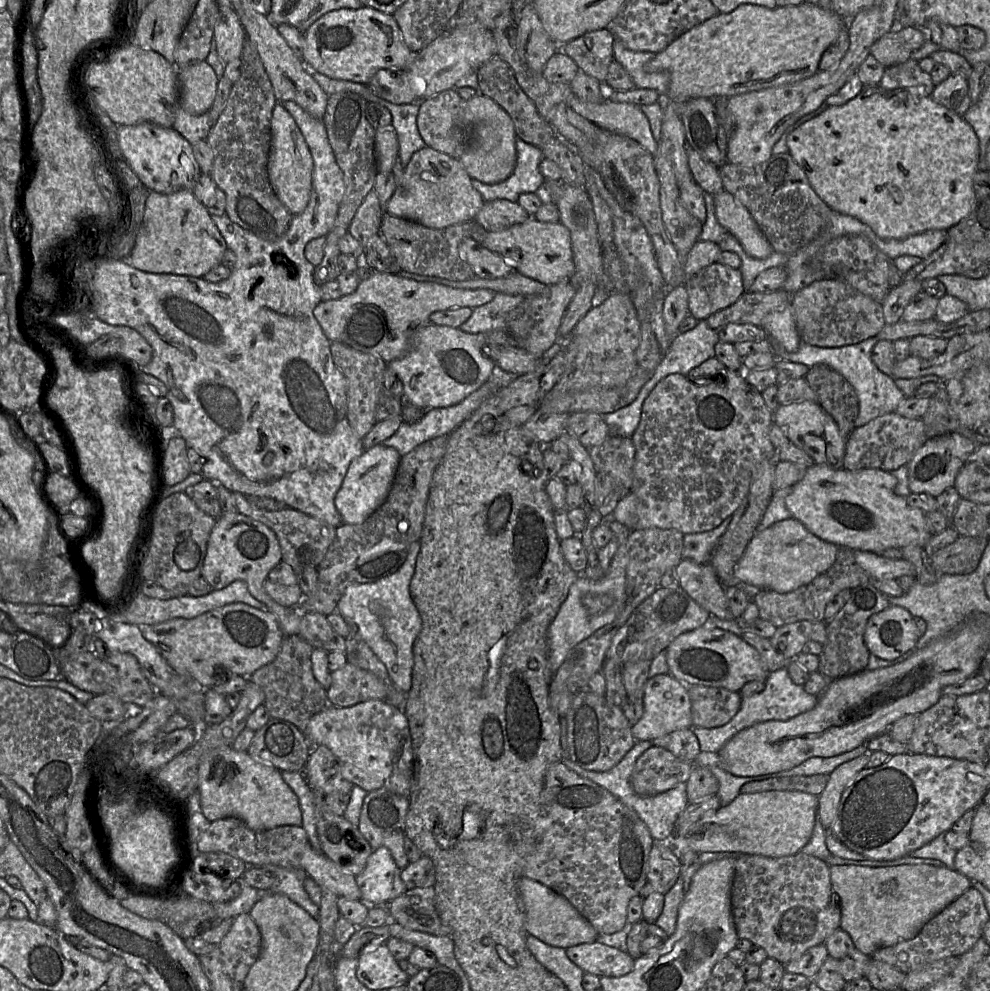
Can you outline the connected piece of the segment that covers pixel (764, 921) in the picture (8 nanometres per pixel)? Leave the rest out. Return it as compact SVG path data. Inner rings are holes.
M802 852L794 855L782 857L766 857L760 855L738 855L735 862L735 875L731 888L731 909L733 919L739 939L746 939L753 943L754 946L764 949L768 958L775 959L781 964L786 964L792 960L800 958L808 949L820 945L840 929L841 913L838 896L833 892L830 881L830 866L822 859L804 854Z

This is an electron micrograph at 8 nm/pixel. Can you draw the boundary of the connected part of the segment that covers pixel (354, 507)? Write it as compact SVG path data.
M383 444L364 450L352 460L334 500L344 524L360 524L382 505L388 496L400 460L401 456L396 449Z

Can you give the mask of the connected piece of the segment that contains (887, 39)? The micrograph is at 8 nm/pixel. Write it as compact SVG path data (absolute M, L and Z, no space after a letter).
M891 30L881 36L870 48L870 55L885 67L910 59L912 51L901 37L901 31Z

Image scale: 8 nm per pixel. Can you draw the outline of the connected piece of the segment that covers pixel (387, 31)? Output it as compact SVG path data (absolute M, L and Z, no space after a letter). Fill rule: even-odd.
M369 7L328 12L302 34L303 62L313 73L336 80L367 85L378 70L405 70L417 55L405 45L393 15Z

